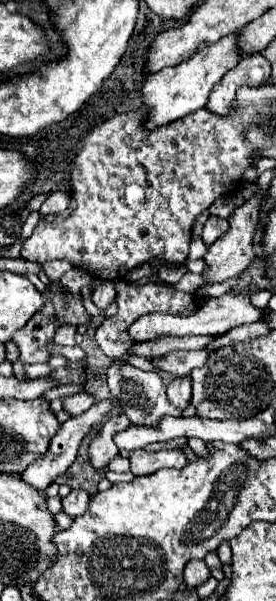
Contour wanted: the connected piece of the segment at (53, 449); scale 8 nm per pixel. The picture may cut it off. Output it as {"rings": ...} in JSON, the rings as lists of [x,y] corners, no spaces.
{"rings":[[[102,399],[102,401],[94,403],[86,413],[82,413],[82,415],[78,415],[78,417],[70,417],[64,425],[60,425],[58,433],[52,437],[50,449],[46,451],[46,455],[42,455],[38,461],[34,461],[32,465],[28,465],[28,469],[22,473],[22,479],[24,479],[28,485],[36,487],[38,491],[44,491],[58,475],[62,475],[62,473],[74,463],[82,439],[84,439],[96,425],[100,425],[100,423],[104,421],[104,417],[108,417],[116,407],[118,407],[118,401],[116,401],[116,399]]]}

